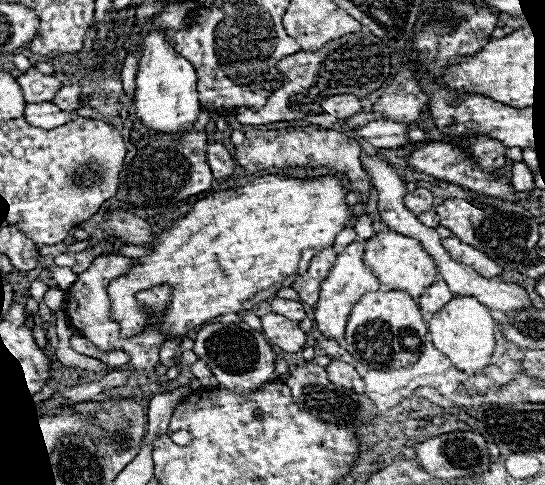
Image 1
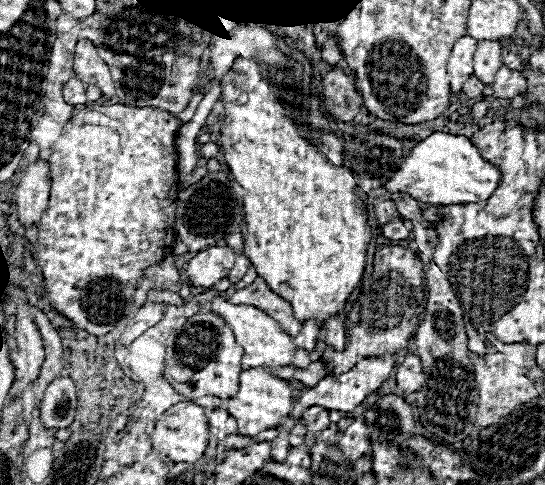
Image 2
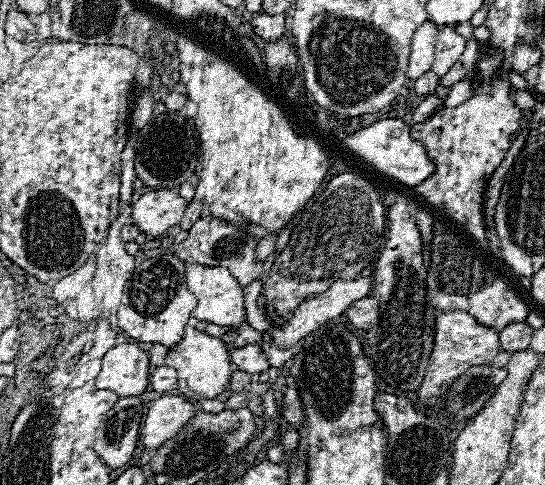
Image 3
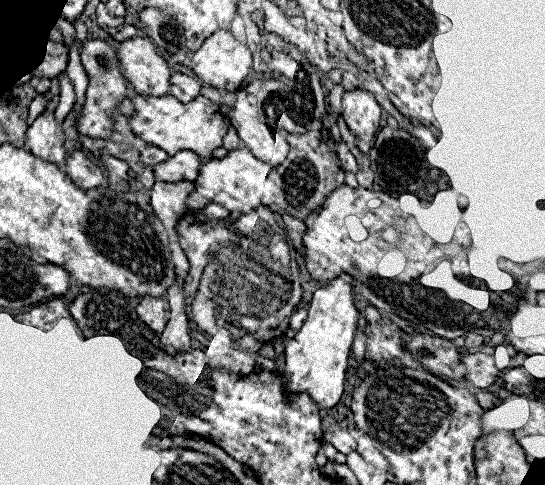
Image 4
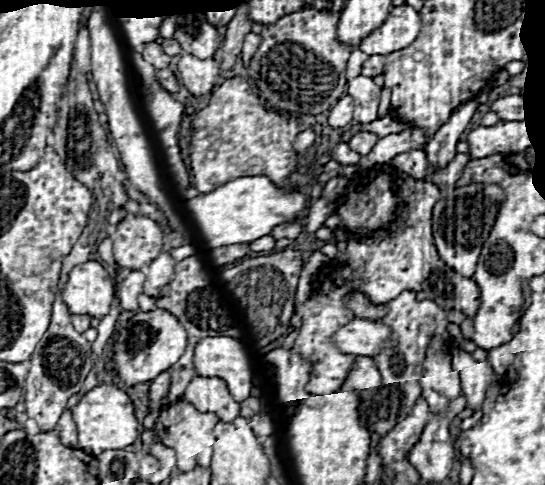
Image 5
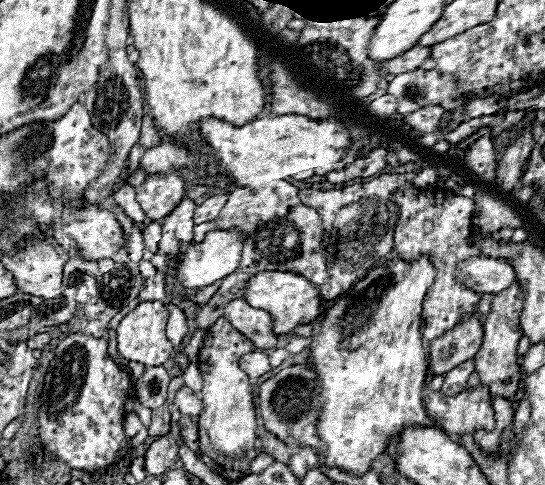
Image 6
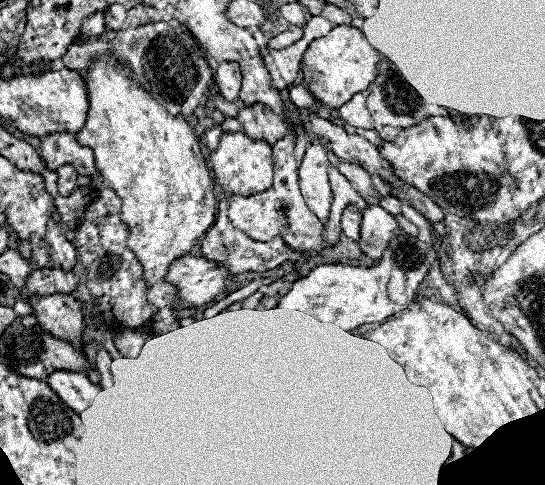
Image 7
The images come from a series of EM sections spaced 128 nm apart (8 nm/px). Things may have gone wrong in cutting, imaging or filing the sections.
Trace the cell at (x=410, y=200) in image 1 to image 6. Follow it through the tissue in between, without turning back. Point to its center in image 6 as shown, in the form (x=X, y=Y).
(x=257, y=324)

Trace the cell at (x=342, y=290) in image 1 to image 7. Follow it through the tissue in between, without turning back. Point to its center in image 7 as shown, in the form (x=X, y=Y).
(x=238, y=165)

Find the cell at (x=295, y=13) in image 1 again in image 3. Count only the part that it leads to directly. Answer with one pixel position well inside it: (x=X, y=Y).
(x=460, y=344)

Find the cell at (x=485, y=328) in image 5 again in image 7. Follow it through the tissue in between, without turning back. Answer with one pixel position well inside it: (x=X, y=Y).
(x=41, y=445)

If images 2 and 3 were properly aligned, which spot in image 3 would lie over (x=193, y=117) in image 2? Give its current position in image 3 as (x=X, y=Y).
(x=153, y=41)

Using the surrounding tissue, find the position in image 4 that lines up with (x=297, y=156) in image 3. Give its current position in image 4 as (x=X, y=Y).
(x=336, y=265)

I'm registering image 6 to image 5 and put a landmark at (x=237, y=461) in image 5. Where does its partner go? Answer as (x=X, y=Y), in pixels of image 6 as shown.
(x=226, y=403)

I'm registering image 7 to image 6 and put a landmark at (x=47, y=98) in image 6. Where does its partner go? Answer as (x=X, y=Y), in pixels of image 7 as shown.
(x=532, y=260)

